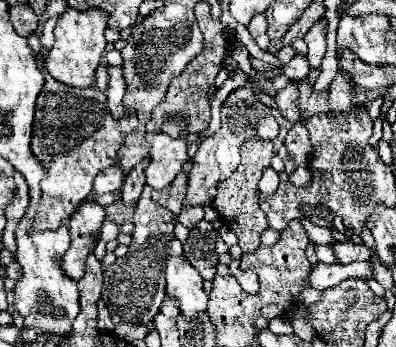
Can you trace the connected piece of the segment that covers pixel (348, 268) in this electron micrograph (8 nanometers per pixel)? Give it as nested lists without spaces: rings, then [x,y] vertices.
[[[319,262],[309,276],[311,288],[317,290],[327,290],[331,286],[337,286],[339,282],[347,278],[367,278],[371,280],[371,266],[369,262],[361,264],[323,264]]]

